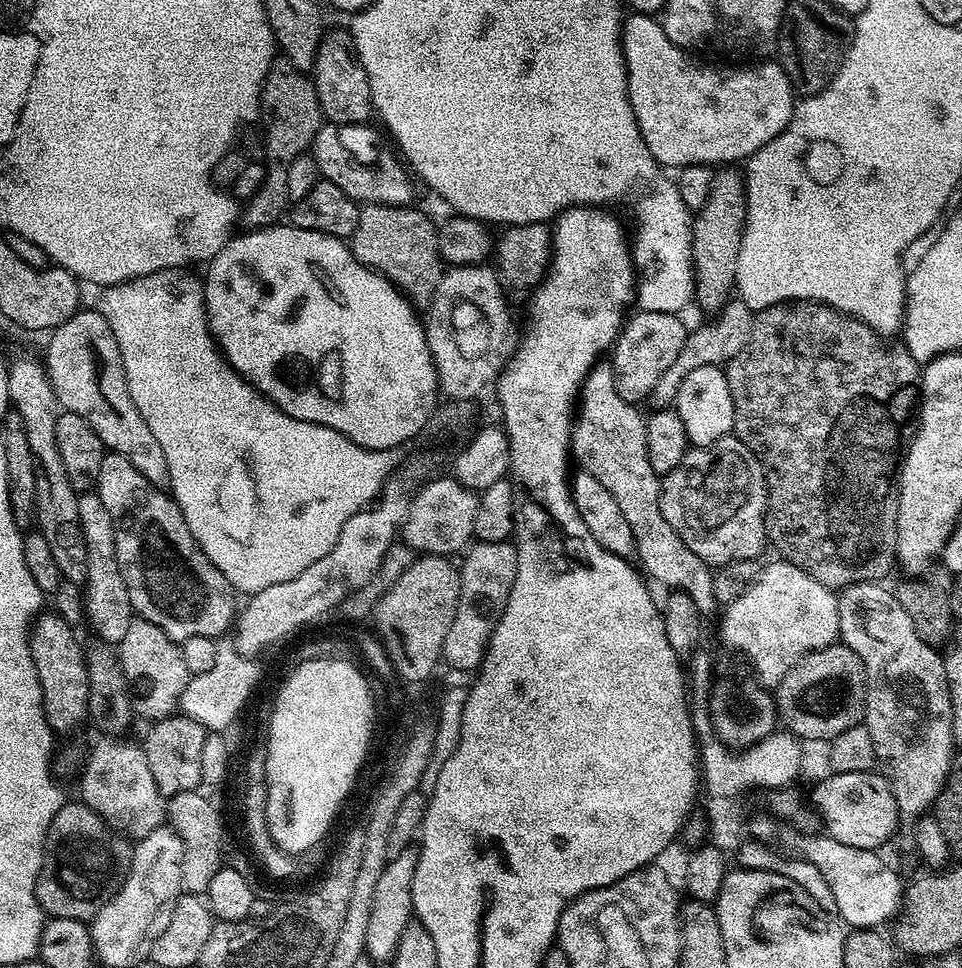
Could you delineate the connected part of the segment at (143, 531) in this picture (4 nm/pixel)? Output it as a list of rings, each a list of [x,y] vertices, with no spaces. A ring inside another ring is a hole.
[[[105,451],[102,458],[102,470],[98,474],[94,492],[102,498],[102,506],[106,506],[114,522],[116,561],[126,582],[127,593],[130,594],[133,613],[139,619],[154,622],[154,626],[161,628],[177,642],[194,638],[194,634],[223,637],[233,627],[238,612],[232,583],[224,577],[222,570],[218,570],[218,566],[214,566],[214,562],[210,562],[210,558],[206,558],[198,542],[194,542],[194,534],[190,534],[190,526],[186,526],[186,518],[182,518],[182,510],[178,510],[171,495],[142,478],[134,462],[110,451]]]

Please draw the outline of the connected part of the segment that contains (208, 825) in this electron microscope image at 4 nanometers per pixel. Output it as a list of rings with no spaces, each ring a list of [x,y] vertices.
[[[203,791],[179,792],[166,800],[166,820],[182,838],[183,891],[188,894],[207,893],[214,874],[222,867],[220,855],[224,852],[224,824],[220,812],[203,796]]]

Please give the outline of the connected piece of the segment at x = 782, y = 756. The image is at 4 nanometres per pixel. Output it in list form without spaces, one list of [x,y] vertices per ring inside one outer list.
[[[695,721],[698,751],[701,762],[702,786],[709,797],[737,799],[740,794],[762,787],[763,790],[782,790],[789,787],[802,768],[801,741],[787,730],[777,730],[748,748],[731,749],[715,736],[709,721]]]

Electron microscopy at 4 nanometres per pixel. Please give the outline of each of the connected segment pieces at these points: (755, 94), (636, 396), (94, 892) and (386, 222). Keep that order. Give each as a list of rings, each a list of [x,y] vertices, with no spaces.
[[[636,12],[629,20],[627,17],[627,19],[623,21],[622,43],[624,45],[624,65],[628,67],[628,97],[630,98],[632,109],[636,115],[638,130],[646,142],[650,154],[656,159],[657,164],[663,166],[665,169],[673,168],[673,170],[679,170],[691,164],[732,166],[737,163],[735,160],[740,160],[740,162],[747,161],[748,157],[753,156],[759,148],[766,146],[766,142],[778,138],[778,134],[782,134],[782,130],[786,130],[786,126],[792,117],[792,112],[797,106],[797,93],[793,92],[790,78],[786,78],[786,70],[780,63],[752,64],[749,68],[715,68],[712,64],[699,64],[699,62],[692,57],[695,55],[689,54],[685,49],[680,48],[674,42],[670,42],[670,38],[666,38],[663,23],[661,23],[657,17],[655,20],[654,17],[647,16],[644,12]]]
[[[641,312],[625,323],[611,353],[610,362],[616,374],[616,389],[626,402],[639,405],[640,400],[647,401],[652,395],[658,378],[669,369],[670,362],[678,358],[682,346],[686,342],[689,329],[684,328],[679,315],[671,312]]]
[[[65,802],[54,814],[48,831],[44,867],[36,883],[36,897],[49,917],[90,922],[110,902],[132,868],[133,845],[89,804]]]
[[[366,204],[360,209],[350,247],[358,262],[373,268],[396,285],[413,305],[427,306],[431,304],[434,290],[438,290],[438,282],[446,271],[438,250],[437,227],[437,221],[419,212],[416,206],[399,208],[389,204]]]

